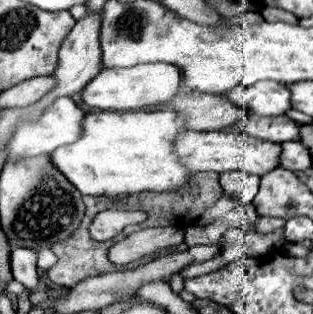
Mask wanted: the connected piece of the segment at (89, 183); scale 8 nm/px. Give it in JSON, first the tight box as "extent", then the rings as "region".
{"extent":[51,110,189,196],"region":[[[175,110],[155,112],[91,112],[83,120],[83,136],[67,146],[57,148],[51,158],[53,164],[67,176],[67,180],[81,192],[91,196],[119,196],[137,192],[173,192],[187,184],[189,170],[177,160],[175,138],[185,132],[185,116]]]}

